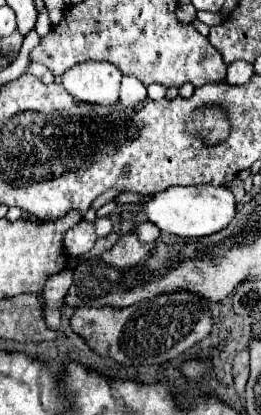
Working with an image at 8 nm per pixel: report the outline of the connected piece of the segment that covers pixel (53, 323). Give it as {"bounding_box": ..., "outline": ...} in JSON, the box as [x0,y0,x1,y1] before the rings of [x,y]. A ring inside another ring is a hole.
{"bounding_box":[42,269,72,329],"outline":[[[64,269],[62,273],[52,275],[42,291],[44,297],[44,319],[52,329],[58,329],[60,325],[60,309],[62,309],[62,301],[68,293],[68,287],[72,283],[72,271]]]}

